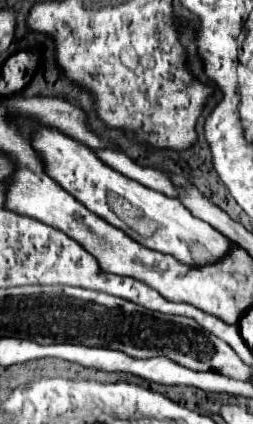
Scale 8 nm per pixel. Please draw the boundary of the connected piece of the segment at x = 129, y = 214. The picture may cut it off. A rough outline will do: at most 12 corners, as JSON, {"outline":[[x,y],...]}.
{"outline":[[42,127],[46,171],[148,249],[206,265],[230,239]]}

